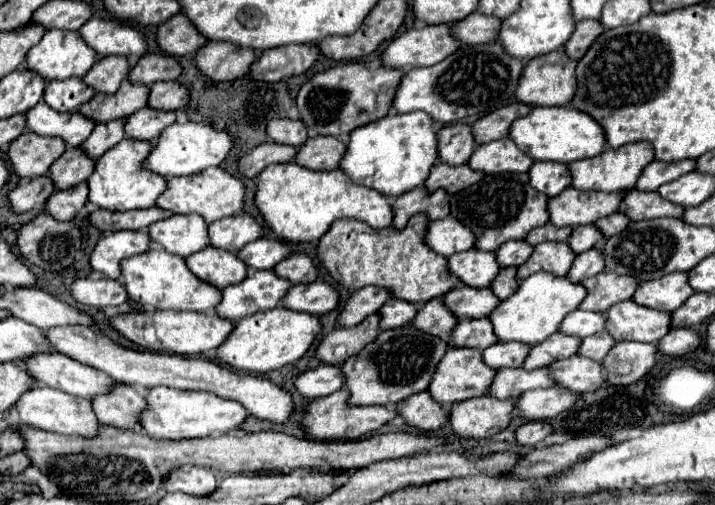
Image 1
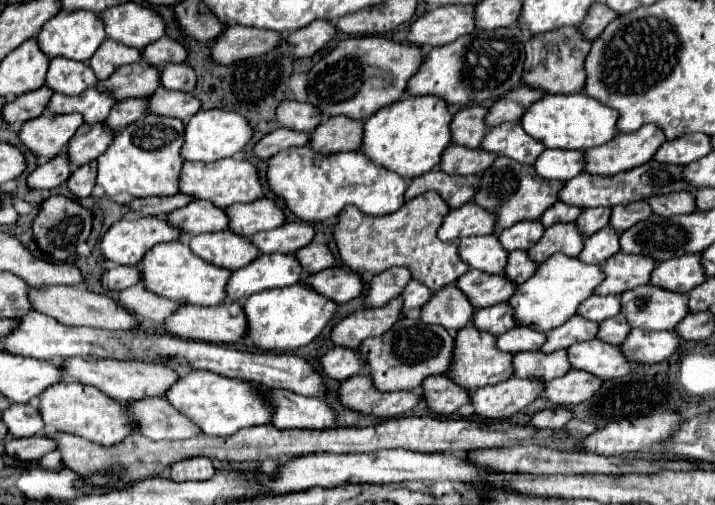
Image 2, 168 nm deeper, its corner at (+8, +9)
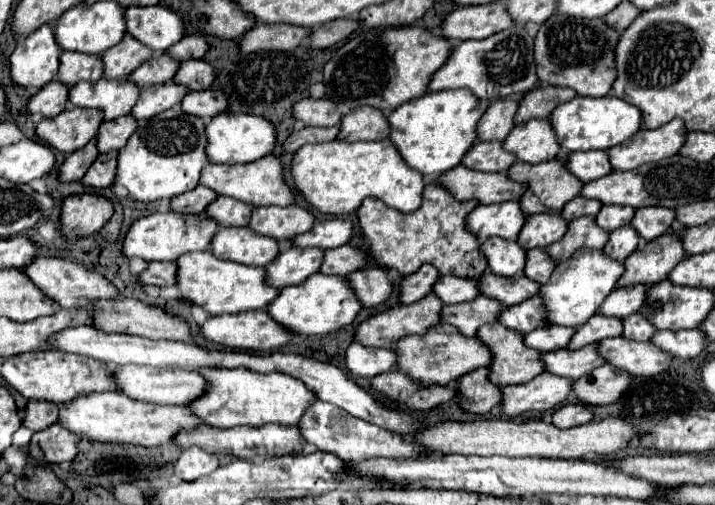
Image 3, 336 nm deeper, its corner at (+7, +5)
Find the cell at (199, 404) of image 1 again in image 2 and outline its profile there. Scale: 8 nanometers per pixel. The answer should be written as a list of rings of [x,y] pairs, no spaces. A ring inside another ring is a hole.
[[[190,371],[168,389],[166,399],[180,413],[190,417],[206,435],[234,435],[244,427],[270,423],[274,411],[268,401],[268,389],[262,389],[252,381],[228,379],[210,371]]]

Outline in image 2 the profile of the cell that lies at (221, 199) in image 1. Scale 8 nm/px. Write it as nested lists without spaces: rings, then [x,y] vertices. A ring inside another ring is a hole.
[[[244,157],[218,159],[216,163],[184,163],[180,177],[180,191],[192,195],[194,199],[212,199],[216,207],[230,207],[234,203],[252,203],[264,197],[264,187],[254,163]]]

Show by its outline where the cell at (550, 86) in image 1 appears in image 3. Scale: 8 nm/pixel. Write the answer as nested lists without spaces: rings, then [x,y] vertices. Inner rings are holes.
[[[551,15],[535,37],[535,67],[541,83],[571,87],[581,97],[603,97],[609,93],[613,71],[613,47],[617,45],[617,31],[605,25],[603,19],[569,19],[565,15]]]

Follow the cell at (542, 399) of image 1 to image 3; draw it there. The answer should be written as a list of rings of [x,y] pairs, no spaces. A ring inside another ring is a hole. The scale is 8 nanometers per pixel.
[[[601,365],[593,369],[589,375],[583,375],[573,383],[573,391],[583,405],[607,405],[619,399],[619,395],[627,389],[631,377],[613,371],[609,365]]]

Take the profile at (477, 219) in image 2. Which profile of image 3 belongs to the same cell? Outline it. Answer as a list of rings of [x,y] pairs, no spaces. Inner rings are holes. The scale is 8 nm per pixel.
[[[505,201],[499,205],[477,205],[465,219],[465,227],[477,239],[503,237],[515,241],[519,229],[525,223],[517,201]]]

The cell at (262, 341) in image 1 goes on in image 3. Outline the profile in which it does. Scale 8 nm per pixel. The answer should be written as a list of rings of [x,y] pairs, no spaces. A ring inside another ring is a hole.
[[[313,273],[307,281],[295,287],[285,287],[279,291],[279,295],[265,307],[269,317],[283,325],[293,335],[305,335],[305,337],[321,337],[329,335],[345,325],[351,325],[361,311],[361,303],[353,295],[351,287],[347,285],[345,277],[337,275],[321,275]]]

